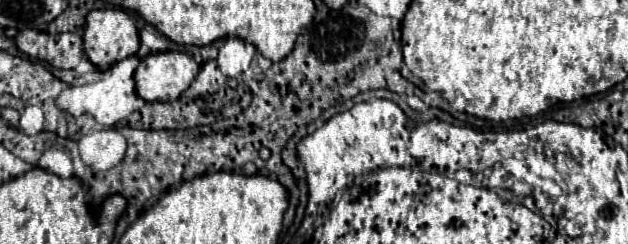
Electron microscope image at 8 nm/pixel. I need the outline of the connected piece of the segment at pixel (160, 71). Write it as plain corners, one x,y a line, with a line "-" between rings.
157,52
141,58
135,70
137,94
147,102
177,100
199,74
199,64
183,52

